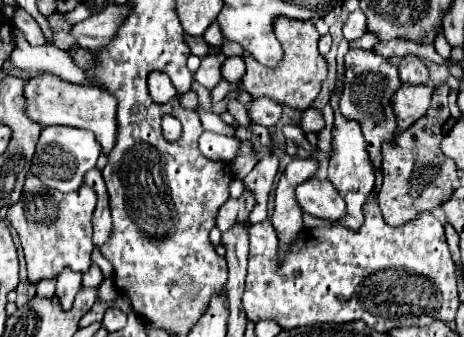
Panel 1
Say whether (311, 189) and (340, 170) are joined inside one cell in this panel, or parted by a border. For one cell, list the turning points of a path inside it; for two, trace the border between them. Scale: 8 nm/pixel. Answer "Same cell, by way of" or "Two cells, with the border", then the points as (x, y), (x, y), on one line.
Two cells, with the border (303, 213), (326, 221), (336, 221), (344, 217), (344, 214), (346, 214), (345, 200), (342, 198), (341, 193), (337, 191), (337, 188), (327, 179)

